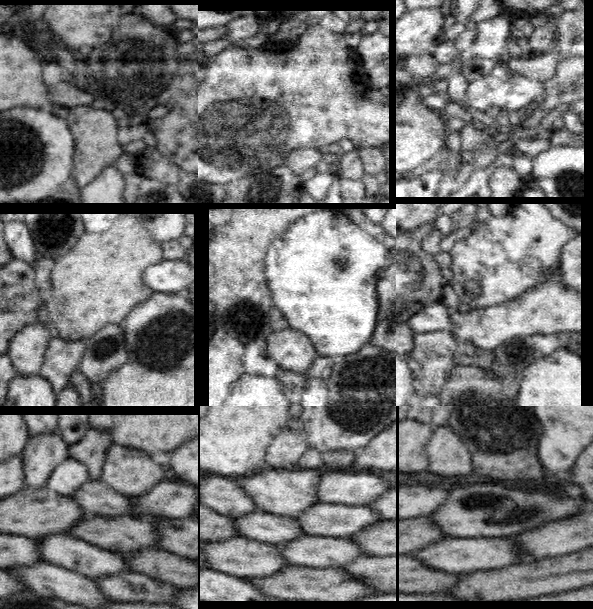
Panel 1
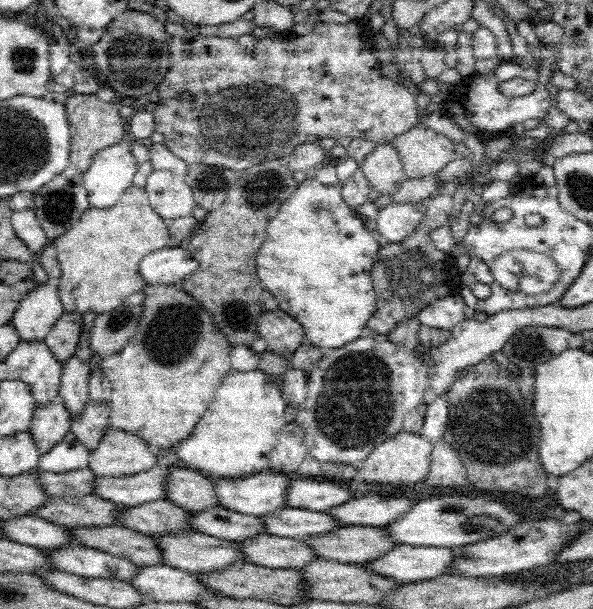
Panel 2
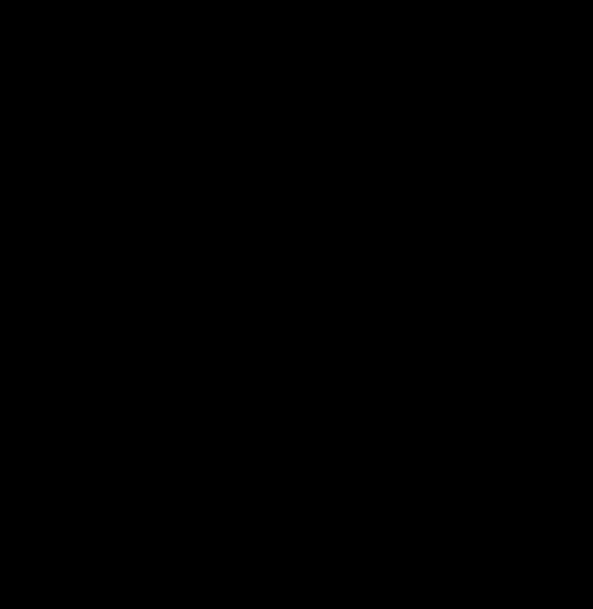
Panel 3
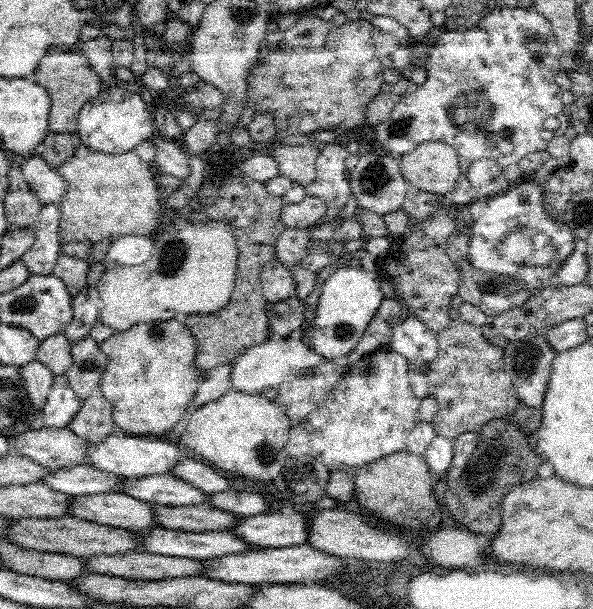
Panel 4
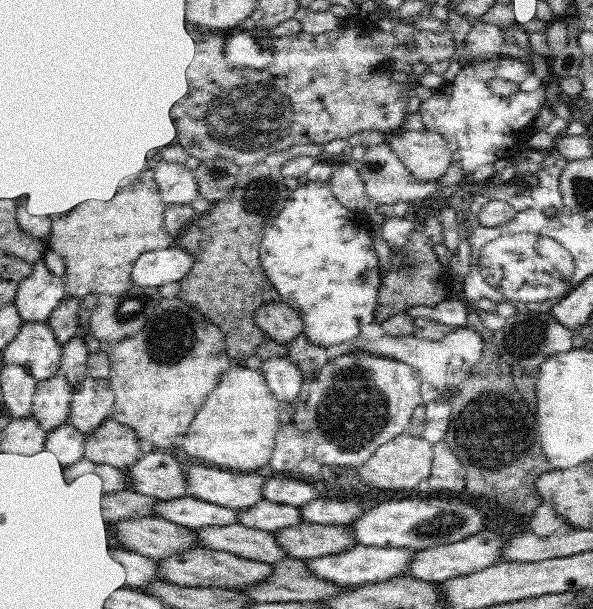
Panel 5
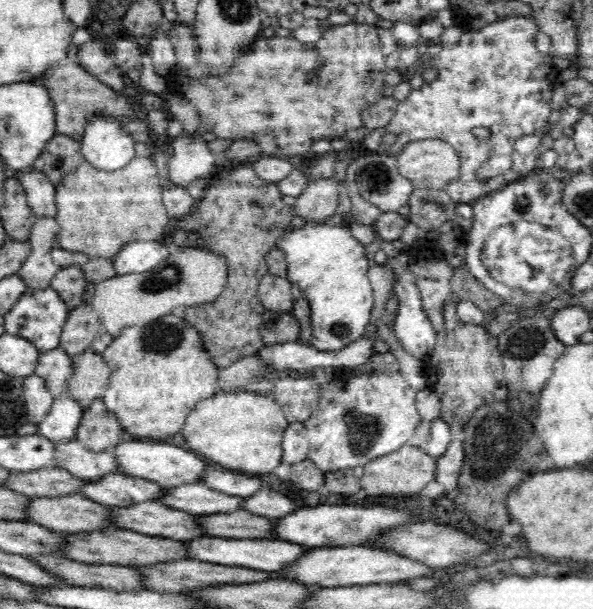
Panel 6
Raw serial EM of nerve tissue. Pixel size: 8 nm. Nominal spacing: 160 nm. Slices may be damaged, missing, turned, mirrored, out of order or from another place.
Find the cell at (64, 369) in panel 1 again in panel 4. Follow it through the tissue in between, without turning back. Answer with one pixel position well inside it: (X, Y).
(74, 270)

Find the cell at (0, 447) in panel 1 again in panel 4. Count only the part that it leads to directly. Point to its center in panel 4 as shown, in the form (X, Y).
(13, 346)

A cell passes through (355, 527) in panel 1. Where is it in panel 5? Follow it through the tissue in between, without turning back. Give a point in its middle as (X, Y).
(266, 516)

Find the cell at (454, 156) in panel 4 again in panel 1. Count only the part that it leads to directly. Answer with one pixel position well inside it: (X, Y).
(417, 134)

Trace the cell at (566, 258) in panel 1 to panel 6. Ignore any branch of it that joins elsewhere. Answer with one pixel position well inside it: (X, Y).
(568, 325)

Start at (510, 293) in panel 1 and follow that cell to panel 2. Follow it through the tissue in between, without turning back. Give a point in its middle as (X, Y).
(562, 237)

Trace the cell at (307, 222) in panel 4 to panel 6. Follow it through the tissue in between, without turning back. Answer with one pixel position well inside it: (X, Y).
(320, 200)

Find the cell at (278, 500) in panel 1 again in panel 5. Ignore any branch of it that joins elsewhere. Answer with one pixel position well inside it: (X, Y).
(233, 490)

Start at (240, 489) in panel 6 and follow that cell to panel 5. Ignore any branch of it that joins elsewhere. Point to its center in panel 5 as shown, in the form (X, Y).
(284, 489)

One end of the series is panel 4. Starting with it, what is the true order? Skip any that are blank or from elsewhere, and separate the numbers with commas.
4, 6, 5, 2, 1

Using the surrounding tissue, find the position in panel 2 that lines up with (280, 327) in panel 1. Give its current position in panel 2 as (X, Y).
(269, 321)

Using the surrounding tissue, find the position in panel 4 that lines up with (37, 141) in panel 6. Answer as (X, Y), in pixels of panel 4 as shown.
(37, 141)

